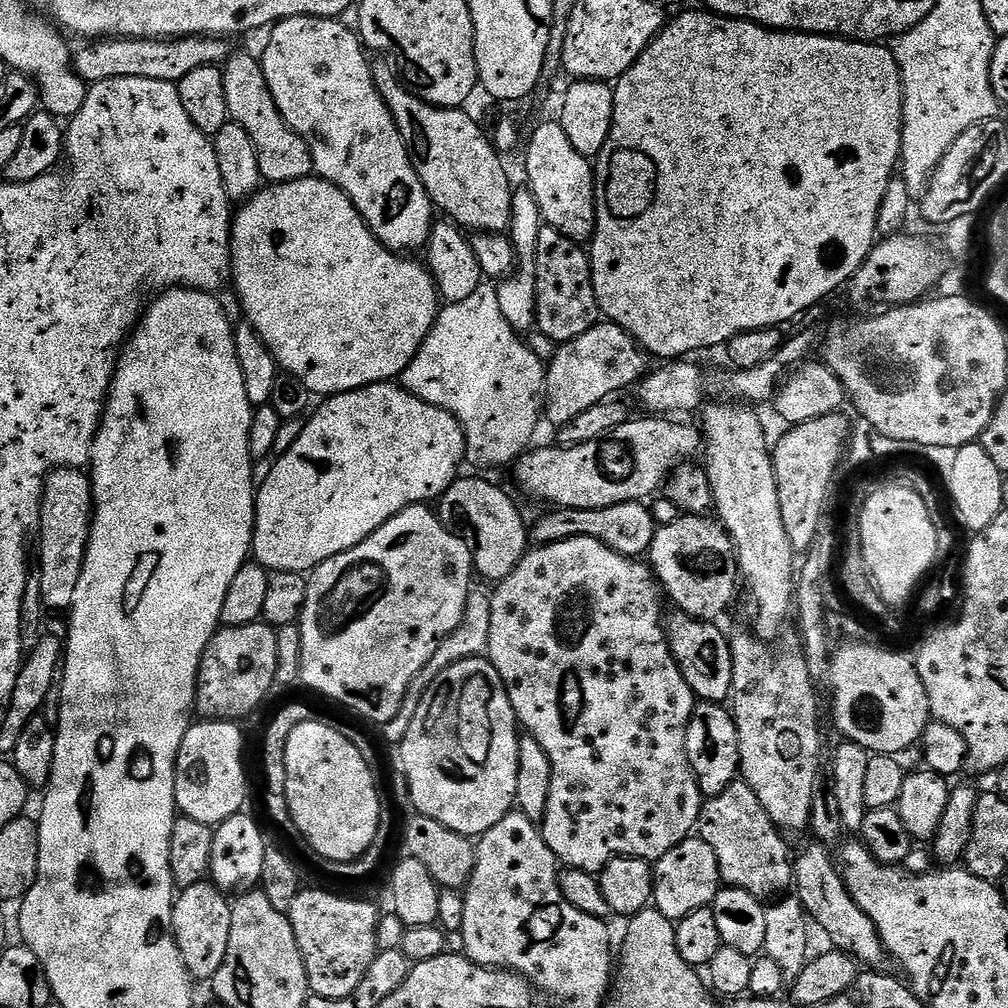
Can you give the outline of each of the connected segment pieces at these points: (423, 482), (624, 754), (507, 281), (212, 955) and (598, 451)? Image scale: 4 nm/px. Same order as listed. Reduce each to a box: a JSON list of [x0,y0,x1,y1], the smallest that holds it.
[[251,383,466,573],[486,536,702,874],[496,186,545,334],[172,882,231,982],[515,418,702,509]]

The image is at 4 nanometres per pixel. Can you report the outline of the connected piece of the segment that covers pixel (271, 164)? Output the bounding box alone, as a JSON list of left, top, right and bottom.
[222,52,314,184]

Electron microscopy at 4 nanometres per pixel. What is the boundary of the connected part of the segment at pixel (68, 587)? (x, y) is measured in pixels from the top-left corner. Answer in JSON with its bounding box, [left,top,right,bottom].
[40,468,92,613]

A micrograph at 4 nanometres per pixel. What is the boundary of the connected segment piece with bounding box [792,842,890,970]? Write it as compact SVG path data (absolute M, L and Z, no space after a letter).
M811 842L812 844L808 844L805 846L804 849L801 850L800 853L795 853L794 856L794 863L792 865L792 879L794 881L794 896L800 900L801 906L804 907L804 910L807 913L807 918L813 925L816 924L818 927L821 928L822 931L825 932L826 935L828 935L828 940L833 949L839 950L847 954L847 956L851 956L853 960L859 962L861 965L867 966L869 969L872 970L880 970L883 969L885 966L884 963L889 963L890 957L888 955L888 951L884 949L884 944L880 940L880 935L878 934L878 930L874 926L874 922L870 922L870 918L866 913L862 910L862 906L858 906L858 902L854 902L854 898L850 894L850 890L844 885L844 879L840 876L840 869L838 867L837 861L833 858L833 855L830 853L830 849L825 846L825 844L821 844L819 842Z

